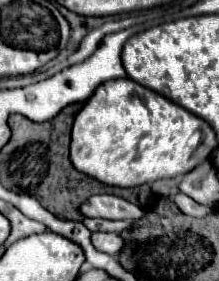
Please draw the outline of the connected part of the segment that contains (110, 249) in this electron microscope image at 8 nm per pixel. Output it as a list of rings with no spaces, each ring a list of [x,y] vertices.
[[[93,232],[91,234],[91,240],[93,240],[93,246],[99,250],[99,252],[105,252],[105,254],[119,254],[119,250],[123,248],[123,240],[117,236],[117,234],[107,234],[107,232]]]

